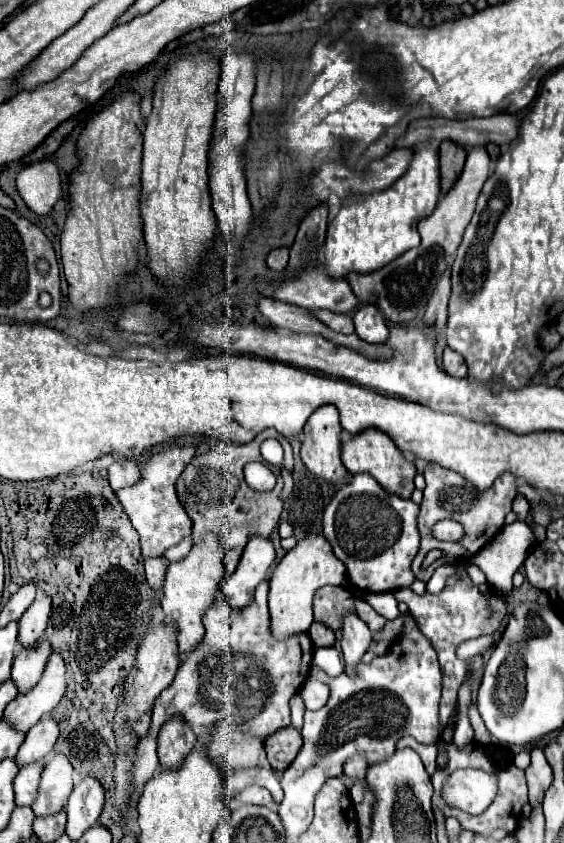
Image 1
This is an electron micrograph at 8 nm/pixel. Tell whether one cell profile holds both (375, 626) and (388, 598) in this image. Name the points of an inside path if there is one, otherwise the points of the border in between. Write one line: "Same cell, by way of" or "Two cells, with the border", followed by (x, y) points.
Two cells, with the border (363, 597), (380, 616), (384, 616), (384, 618), (389, 620)

